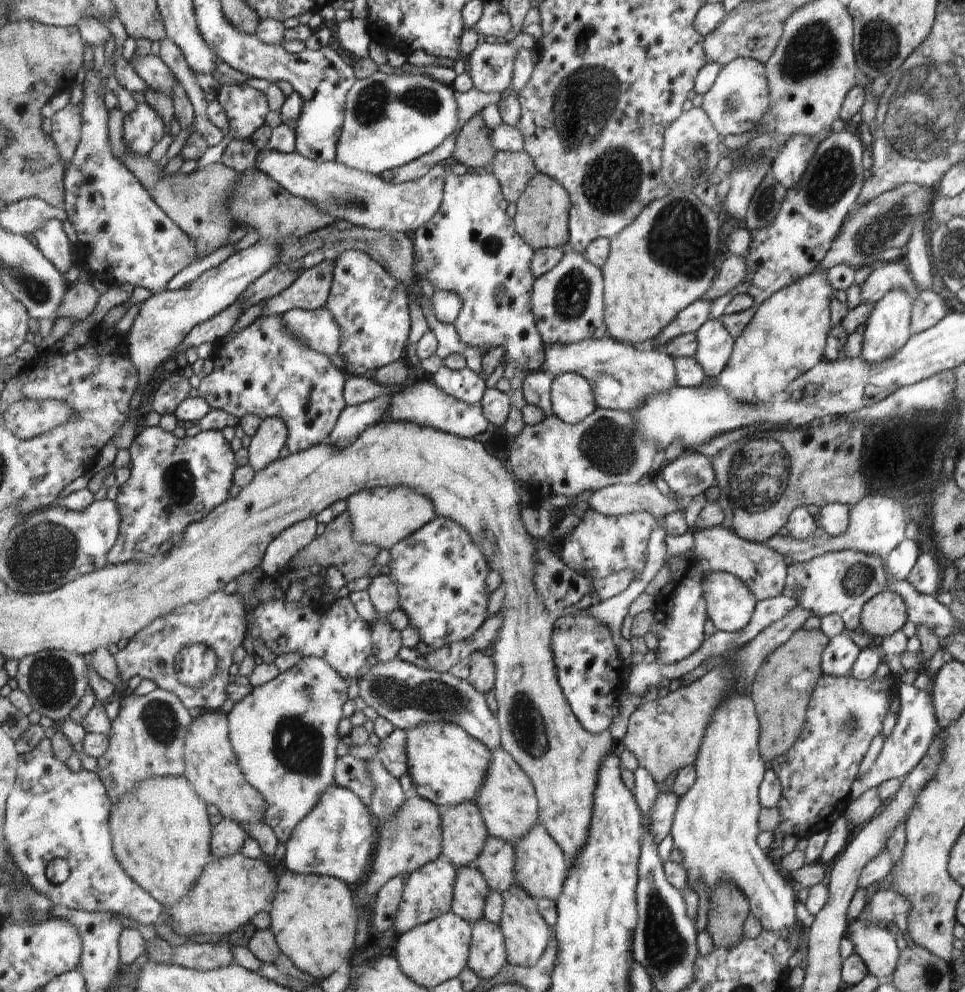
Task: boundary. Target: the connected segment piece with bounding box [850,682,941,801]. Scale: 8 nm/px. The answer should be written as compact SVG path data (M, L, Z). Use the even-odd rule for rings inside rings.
M900 682L897 684L896 695L900 701L900 706L892 733L884 739L882 750L868 772L863 776L858 776L852 782L850 801L864 795L868 788L878 787L887 780L903 780L925 758L933 744L933 740L937 738L941 731L936 706L933 704L933 696L930 696L926 689L921 690L914 685Z

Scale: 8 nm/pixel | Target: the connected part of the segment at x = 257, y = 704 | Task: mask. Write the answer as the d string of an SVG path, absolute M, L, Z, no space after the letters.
M302 657L296 666L280 672L276 678L253 687L253 691L236 703L230 717L230 736L238 753L242 770L266 801L265 818L262 820L274 831L280 844L289 842L296 826L317 806L318 800L334 784L336 748L340 744L338 724L342 720L342 706L346 702L346 682L332 665L322 658Z

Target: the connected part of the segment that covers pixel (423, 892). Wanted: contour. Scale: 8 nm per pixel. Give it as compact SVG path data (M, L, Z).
M442 855L417 871L412 871L405 880L402 898L400 898L398 912L396 912L394 920L396 934L399 936L417 925L426 924L452 910L453 898L456 894L456 880L456 866L450 864L450 861Z

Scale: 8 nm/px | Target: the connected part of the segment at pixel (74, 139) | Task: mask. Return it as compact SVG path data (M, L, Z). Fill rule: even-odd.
M83 102L79 105L69 104L58 111L53 117L53 138L61 149L67 166L72 166L72 158L76 154L82 139L84 119L82 116Z

